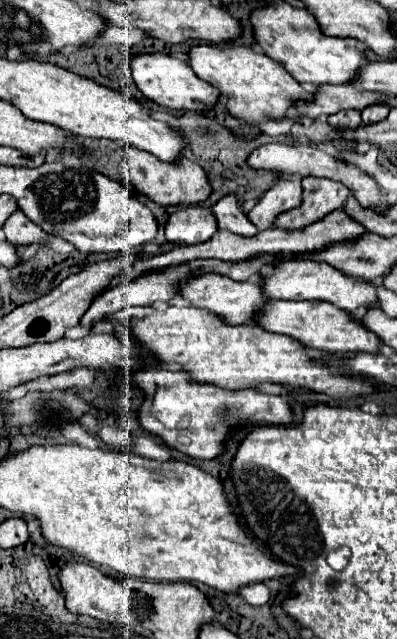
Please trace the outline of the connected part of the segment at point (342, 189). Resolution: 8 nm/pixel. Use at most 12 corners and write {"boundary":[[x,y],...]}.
{"boundary":[[306,176],[302,206],[272,228],[298,230],[328,216],[350,196],[344,184]]}

